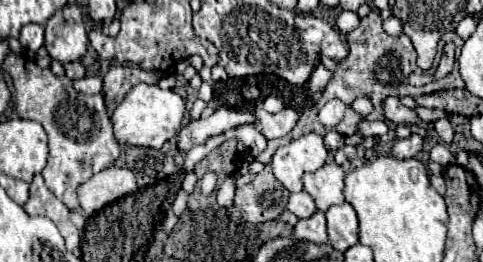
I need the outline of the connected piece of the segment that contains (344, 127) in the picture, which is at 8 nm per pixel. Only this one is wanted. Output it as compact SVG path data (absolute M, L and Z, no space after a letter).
M348 112L348 116L334 128L338 134L344 134L344 136L348 136L348 134L354 134L354 132L358 132L358 124L362 122L364 118L360 116L360 114L356 114L356 112Z

